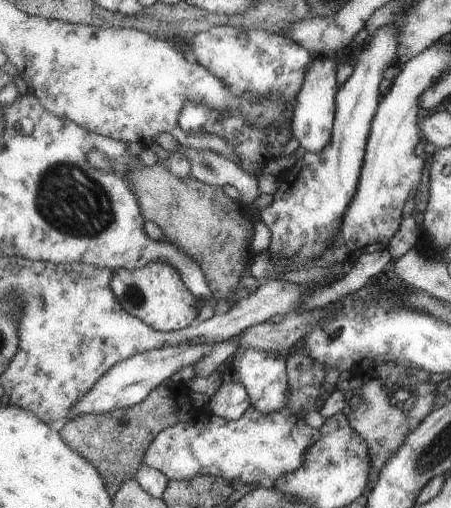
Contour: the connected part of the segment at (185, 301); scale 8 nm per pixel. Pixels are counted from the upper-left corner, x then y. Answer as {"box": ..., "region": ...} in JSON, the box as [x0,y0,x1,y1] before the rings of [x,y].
{"box":[112,262,200,332],"region":[[[157,262],[134,272],[125,268],[118,268],[115,271],[116,276],[113,278],[112,286],[116,296],[120,297],[123,307],[129,313],[146,322],[147,325],[168,332],[184,330],[197,322],[200,301],[194,293],[191,293],[179,270],[173,266]]]}

